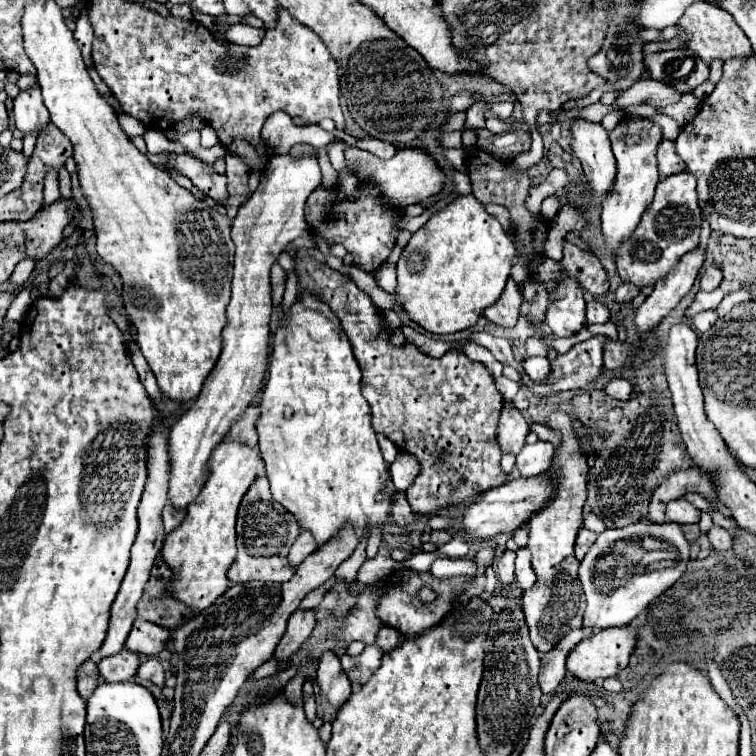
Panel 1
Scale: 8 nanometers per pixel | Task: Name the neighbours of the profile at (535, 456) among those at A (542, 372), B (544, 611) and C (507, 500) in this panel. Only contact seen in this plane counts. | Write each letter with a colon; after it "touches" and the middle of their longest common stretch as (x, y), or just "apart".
A: apart
B: touches (550, 461)
C: touches (531, 476)

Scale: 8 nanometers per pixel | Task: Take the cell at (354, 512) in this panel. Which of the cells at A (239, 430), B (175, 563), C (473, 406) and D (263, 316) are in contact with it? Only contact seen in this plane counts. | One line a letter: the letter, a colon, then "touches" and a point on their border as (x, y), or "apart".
A: touches (255, 426)
B: touches (261, 455)
C: touches (351, 349)
D: touches (266, 369)

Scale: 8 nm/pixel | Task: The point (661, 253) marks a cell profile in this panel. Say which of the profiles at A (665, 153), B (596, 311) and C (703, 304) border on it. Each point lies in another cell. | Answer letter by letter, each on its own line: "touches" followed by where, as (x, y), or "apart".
A: touches (671, 175)
B: apart
C: apart

